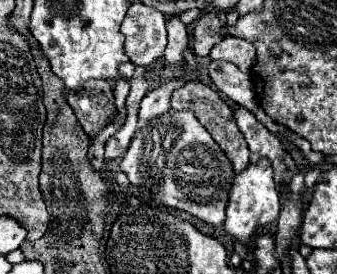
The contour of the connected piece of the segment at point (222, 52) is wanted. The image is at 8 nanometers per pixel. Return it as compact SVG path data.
M225 36L217 46L211 48L211 60L225 60L237 64L245 74L251 72L255 64L255 46L243 38Z

